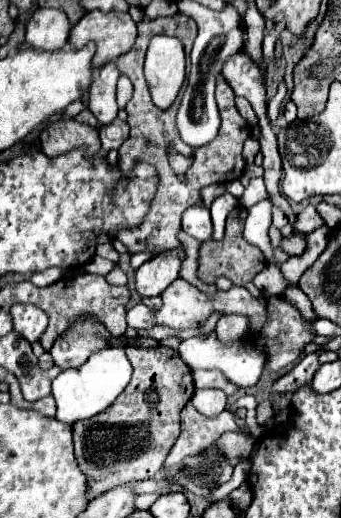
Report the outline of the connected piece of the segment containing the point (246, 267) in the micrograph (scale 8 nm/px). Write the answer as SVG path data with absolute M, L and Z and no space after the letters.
M238 205L236 209L230 211L228 219L226 219L226 235L220 243L202 243L200 247L200 267L198 267L198 277L204 281L204 283L214 283L218 277L228 277L234 285L246 285L248 281L254 279L254 275L258 275L258 271L264 269L266 261L264 261L264 255L258 247L250 245L242 231L244 231L244 221L246 221L246 207Z

